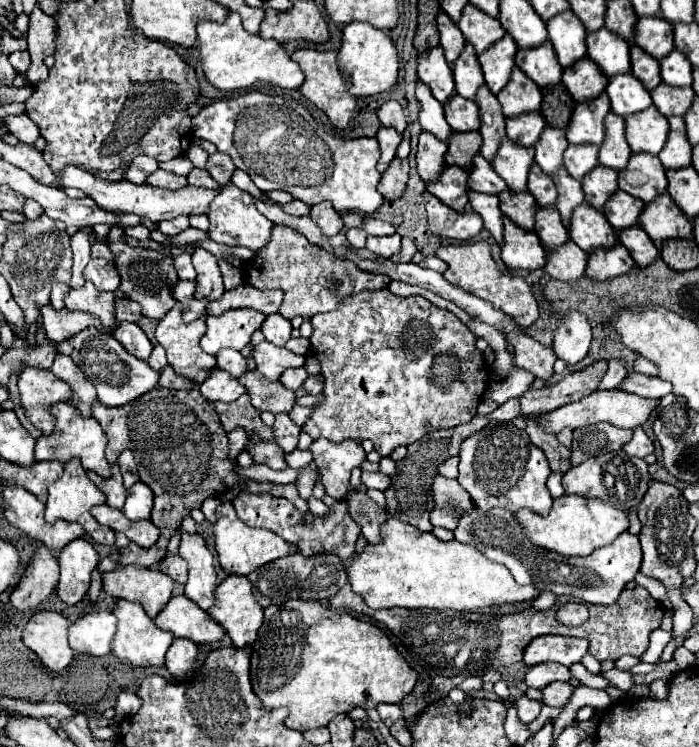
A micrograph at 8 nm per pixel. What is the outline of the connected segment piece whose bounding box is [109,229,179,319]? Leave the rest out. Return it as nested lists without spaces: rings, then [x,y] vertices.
[[[111,229],[109,233],[109,249],[115,255],[115,265],[121,275],[119,291],[123,291],[127,299],[137,301],[145,317],[163,319],[165,313],[177,303],[173,297],[173,287],[179,283],[179,277],[173,265],[173,257],[163,257],[163,253],[149,247],[131,247],[123,241],[123,231],[117,229]]]

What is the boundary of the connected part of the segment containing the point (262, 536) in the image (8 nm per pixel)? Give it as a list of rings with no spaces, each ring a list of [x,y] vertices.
[[[221,503],[219,509],[219,521],[215,523],[215,547],[217,547],[217,555],[219,555],[219,563],[227,573],[233,575],[249,575],[251,571],[259,569],[261,565],[275,561],[279,557],[291,555],[297,551],[295,545],[283,541],[277,533],[271,533],[269,529],[257,529],[257,527],[249,527],[243,521],[239,521],[235,509],[231,503]]]

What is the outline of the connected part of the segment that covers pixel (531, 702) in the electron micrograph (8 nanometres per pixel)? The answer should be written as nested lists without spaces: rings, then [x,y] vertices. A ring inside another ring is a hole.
[[[519,697],[517,701],[515,701],[515,705],[517,705],[517,709],[519,709],[519,719],[523,721],[523,723],[531,723],[531,721],[535,721],[537,719],[537,715],[539,715],[539,711],[541,711],[541,703],[539,701],[535,701],[535,699],[529,699],[529,697]]]

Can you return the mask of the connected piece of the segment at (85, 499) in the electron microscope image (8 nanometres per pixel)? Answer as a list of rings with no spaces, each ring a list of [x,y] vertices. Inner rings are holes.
[[[73,459],[65,465],[65,471],[63,471],[63,477],[59,481],[55,481],[51,487],[49,487],[49,499],[47,499],[47,507],[45,507],[45,519],[49,523],[53,523],[55,519],[65,519],[65,521],[73,521],[73,523],[79,523],[83,525],[85,533],[95,541],[95,543],[101,543],[101,545],[113,545],[115,543],[115,533],[113,529],[109,527],[103,527],[95,521],[95,517],[91,515],[91,507],[95,505],[105,505],[105,495],[99,491],[99,487],[95,487],[85,469],[81,467],[81,461],[79,459]],[[67,515],[77,515],[77,517],[67,517]]]

